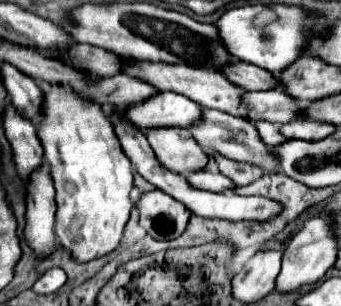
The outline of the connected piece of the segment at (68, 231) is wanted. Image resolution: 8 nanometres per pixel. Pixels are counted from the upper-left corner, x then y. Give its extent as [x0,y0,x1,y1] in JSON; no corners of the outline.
[38,85,132,263]

